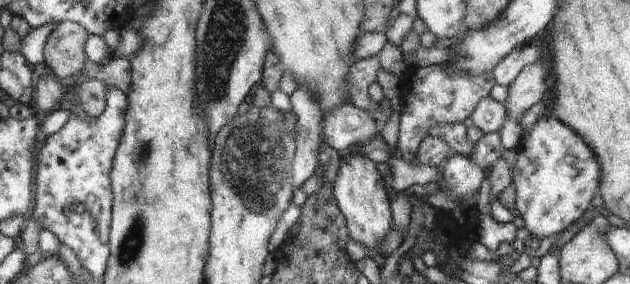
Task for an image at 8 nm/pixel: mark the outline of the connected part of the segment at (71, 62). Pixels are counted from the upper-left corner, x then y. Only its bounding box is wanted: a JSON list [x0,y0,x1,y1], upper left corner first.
[40,21,89,78]

